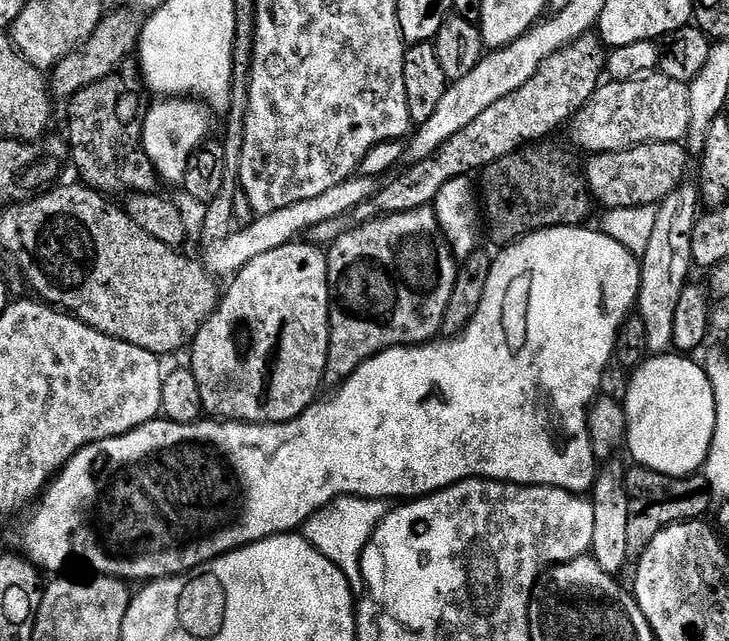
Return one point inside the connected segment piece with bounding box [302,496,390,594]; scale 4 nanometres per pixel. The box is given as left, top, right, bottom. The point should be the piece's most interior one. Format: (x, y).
(340, 531)

